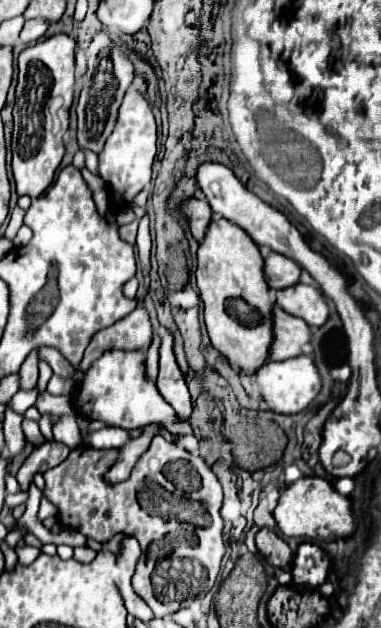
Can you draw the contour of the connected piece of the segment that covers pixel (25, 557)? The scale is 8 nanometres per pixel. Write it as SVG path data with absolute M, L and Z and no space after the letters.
M22 545L22 547L16 547L16 553L18 553L18 563L20 565L30 565L30 563L34 563L38 559L40 549L30 547L30 545Z

